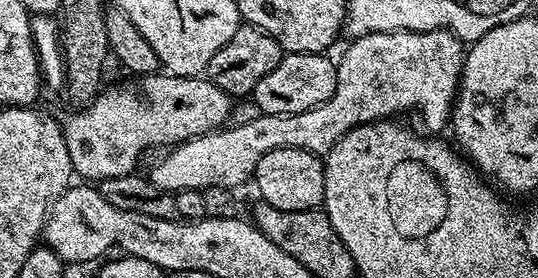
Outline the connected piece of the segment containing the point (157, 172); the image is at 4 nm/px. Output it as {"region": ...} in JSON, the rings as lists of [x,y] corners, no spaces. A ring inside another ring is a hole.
{"region":[[[438,28],[437,30],[429,30],[428,32],[374,32],[373,34],[365,34],[364,36],[356,36],[350,41],[351,45],[343,52],[343,57],[338,57],[335,69],[337,70],[337,90],[333,90],[333,98],[329,98],[321,106],[317,106],[313,110],[305,110],[301,114],[293,114],[286,116],[285,114],[269,114],[268,116],[262,114],[255,114],[252,120],[247,120],[244,124],[232,123],[230,126],[224,126],[218,131],[206,132],[204,136],[194,136],[191,140],[185,140],[182,144],[174,145],[149,171],[149,178],[155,183],[157,188],[162,188],[164,193],[174,194],[181,190],[193,190],[198,188],[200,190],[205,188],[229,188],[232,190],[238,189],[238,184],[243,184],[252,179],[255,174],[255,167],[257,162],[261,162],[261,158],[265,154],[269,154],[269,150],[281,150],[282,148],[296,148],[297,150],[309,150],[316,154],[325,154],[340,140],[341,137],[349,130],[353,130],[362,124],[371,124],[375,120],[386,120],[388,118],[399,118],[402,112],[415,111],[419,115],[419,120],[423,123],[422,131],[427,134],[439,134],[442,128],[448,127],[455,97],[461,87],[463,79],[463,57],[465,55],[464,41],[459,37],[454,36],[453,33],[447,31],[445,28]]]}

